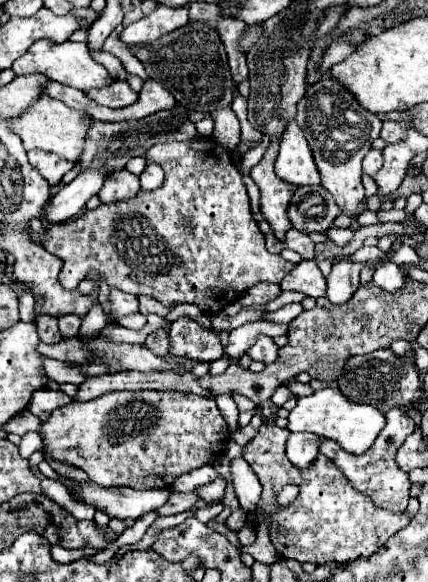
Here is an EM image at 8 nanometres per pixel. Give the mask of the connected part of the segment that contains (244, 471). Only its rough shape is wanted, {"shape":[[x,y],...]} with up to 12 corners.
{"shape":[[234,459],[234,491],[248,513],[260,501],[262,485],[244,459]]}

